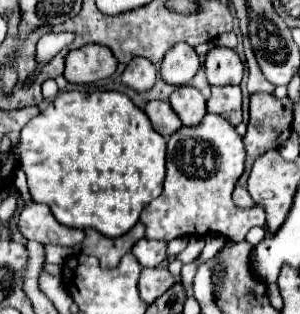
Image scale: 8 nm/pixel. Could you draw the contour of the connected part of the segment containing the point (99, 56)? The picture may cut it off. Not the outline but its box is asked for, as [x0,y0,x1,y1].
[65,46,117,84]

